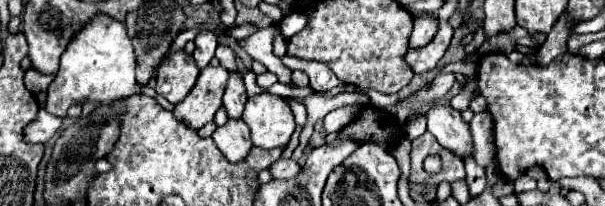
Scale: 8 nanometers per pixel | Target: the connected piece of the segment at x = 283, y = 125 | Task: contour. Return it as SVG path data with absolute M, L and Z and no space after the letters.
M272 93L250 97L242 119L252 131L252 143L260 149L284 149L288 147L290 137L296 131L290 105L282 97Z

